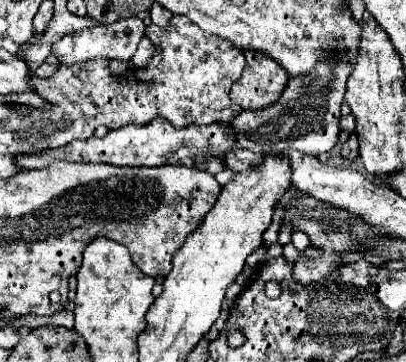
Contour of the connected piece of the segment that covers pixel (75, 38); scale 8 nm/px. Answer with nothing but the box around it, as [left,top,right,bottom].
[52,16,146,66]

